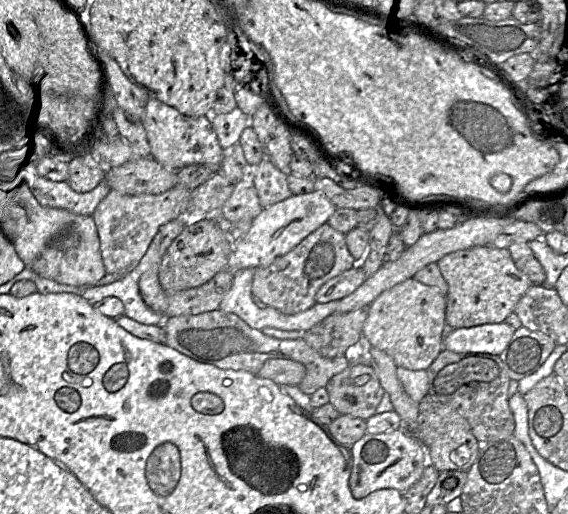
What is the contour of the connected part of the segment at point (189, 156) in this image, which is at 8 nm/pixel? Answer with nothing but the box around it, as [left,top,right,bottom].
[142,97,225,170]

